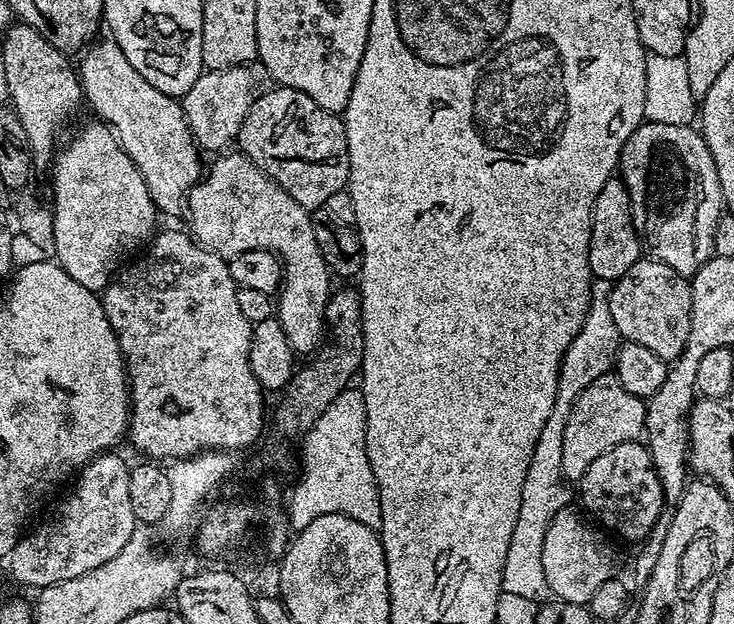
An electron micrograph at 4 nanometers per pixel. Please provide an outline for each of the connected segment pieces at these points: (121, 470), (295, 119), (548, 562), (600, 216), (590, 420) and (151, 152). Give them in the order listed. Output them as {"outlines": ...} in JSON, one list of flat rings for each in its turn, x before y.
{"outlines":[[[115,451,104,452,79,469,75,477,76,485,73,486,72,493,61,502,56,517,46,521,41,528,33,527,20,537,14,550,6,557,8,568,18,583,33,590,54,586,58,582,78,578,90,570,98,570,102,562,110,562,110,558,118,558,118,554,122,554,122,546,130,542,130,534,134,534,138,521,134,505,130,503,130,464,116,455]],[[276,86,258,98,244,115,238,148,304,208,323,209,330,194,345,191,350,158,344,121,298,90]],[[567,507,554,514,546,530,546,542,542,542,542,570,546,573,549,593,555,599,587,605,588,600,594,598,594,590,598,590,602,582,613,579,612,548,579,511,572,511]],[[613,178,598,190,598,198,592,207,592,233,590,234,590,270,597,280,610,280,615,282,634,266,634,262,642,259,642,241,640,233,634,226,630,194,626,190,624,181]],[[615,375,600,376,574,402,562,434,562,474,569,482,578,482,590,470,590,462,606,454,615,444,639,441,645,435,643,399,627,392]],[[97,39,83,53,78,75,83,99,97,112,99,119,116,133,120,144,130,154,142,174,148,193,161,213,176,212,185,207,188,192,202,175,201,149,192,138,184,117,184,105,177,97,162,94,130,62,115,40]]]}

